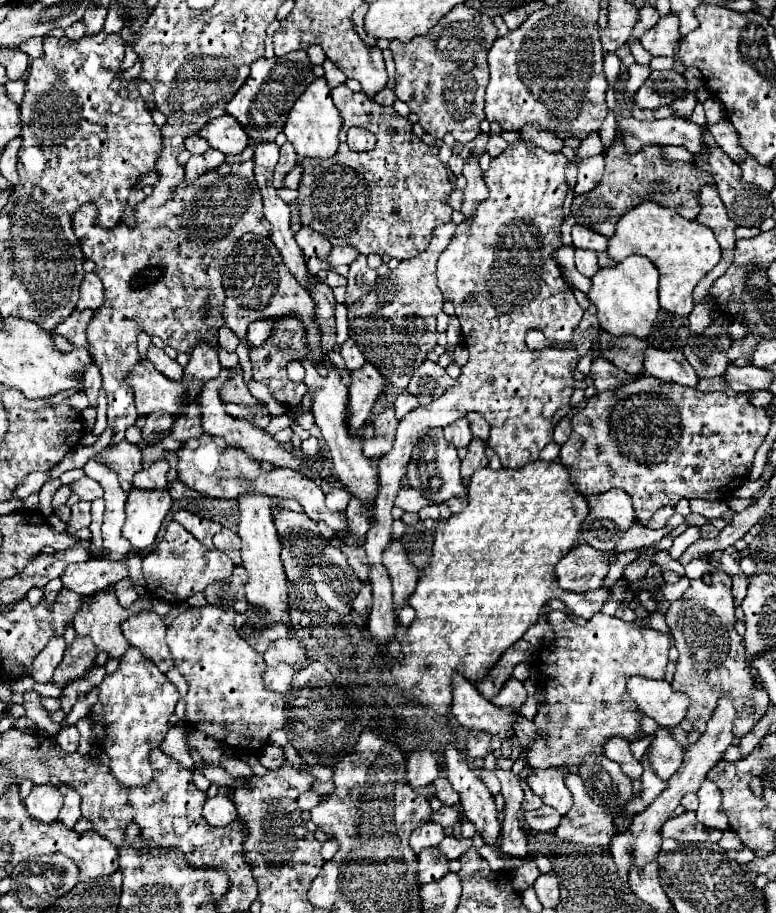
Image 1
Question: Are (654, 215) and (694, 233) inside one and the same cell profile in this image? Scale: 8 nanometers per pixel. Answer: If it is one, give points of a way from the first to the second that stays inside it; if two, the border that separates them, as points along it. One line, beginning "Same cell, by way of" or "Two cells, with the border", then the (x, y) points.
Same cell, by way of (672, 239)

